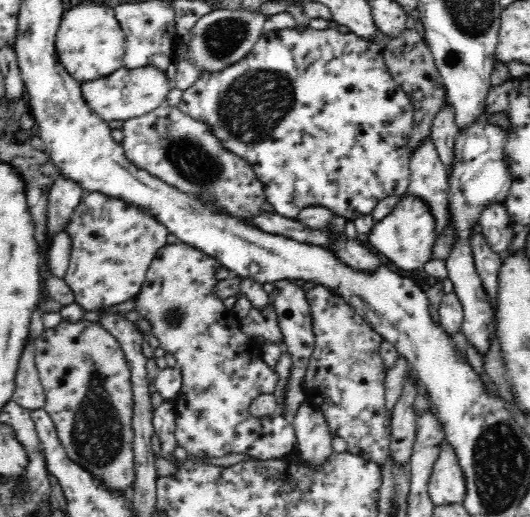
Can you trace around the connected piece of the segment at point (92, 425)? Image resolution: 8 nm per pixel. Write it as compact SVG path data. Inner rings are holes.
M82 320L76 323L62 322L55 328L44 329L44 332L38 336L34 341L34 347L36 350L35 362L39 372L40 380L45 392L45 409L50 413L52 421L54 422L59 443L66 451L66 454L70 457L72 462L80 465L82 468L90 471L92 475L108 490L111 494L118 494L119 496L125 496L134 486L134 482L138 480L137 472L135 468L135 456L134 456L134 437L135 431L133 430L133 416L134 416L134 391L132 369L129 366L129 361L125 356L125 352L122 349L122 345L118 342L118 339L112 335L108 330L105 330L99 322L90 322L90 320Z

